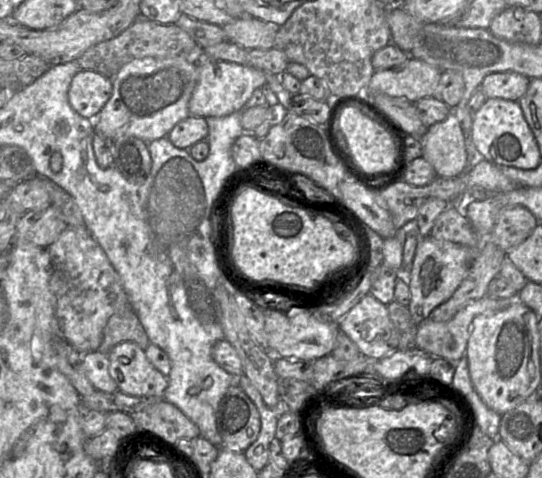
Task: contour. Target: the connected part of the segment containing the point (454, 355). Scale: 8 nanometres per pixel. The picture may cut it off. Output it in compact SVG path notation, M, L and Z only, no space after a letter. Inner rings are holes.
M518 294L504 299L485 296L479 300L466 304L447 322L435 322L428 318L418 324L416 348L432 357L440 357L448 361L459 361L466 351L473 319L484 312L503 311L517 303L521 303Z

